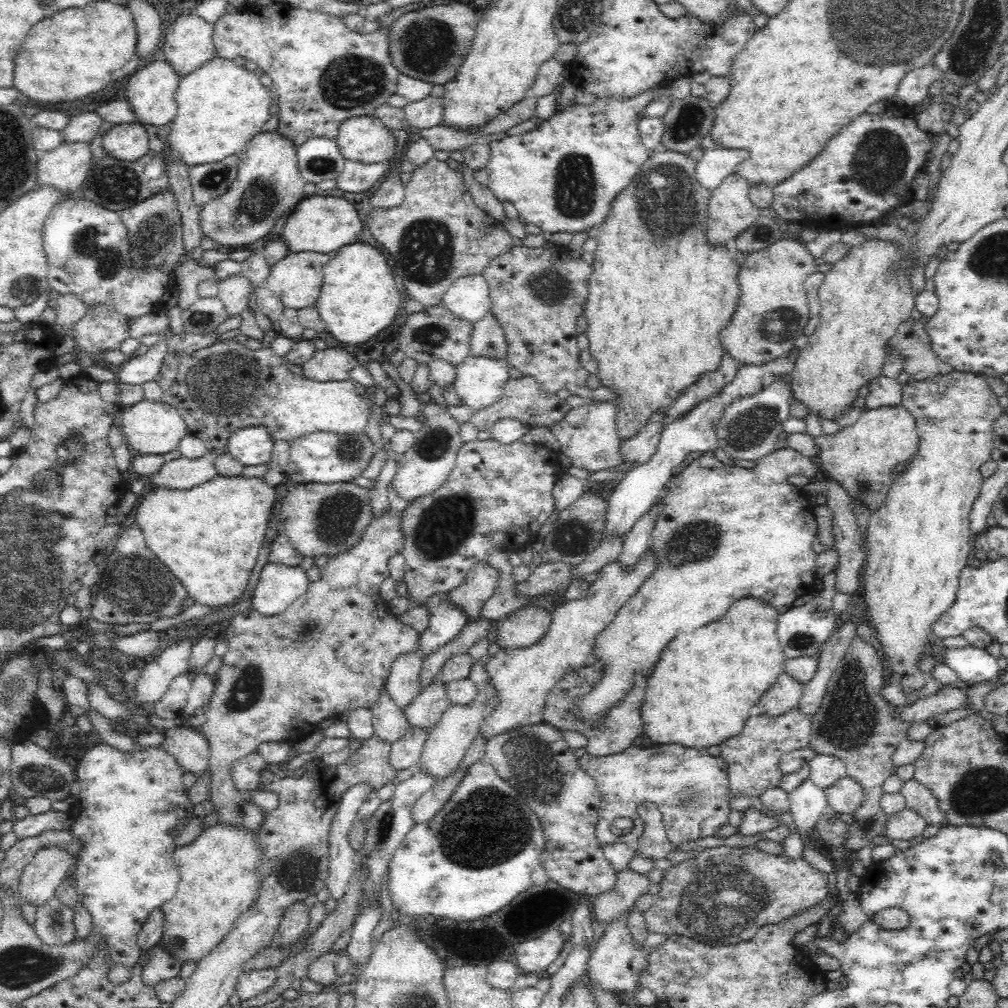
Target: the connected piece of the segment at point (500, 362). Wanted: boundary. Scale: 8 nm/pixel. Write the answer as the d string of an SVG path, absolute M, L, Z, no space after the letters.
M470 355L455 367L454 390L464 406L477 411L494 404L511 381L507 358Z

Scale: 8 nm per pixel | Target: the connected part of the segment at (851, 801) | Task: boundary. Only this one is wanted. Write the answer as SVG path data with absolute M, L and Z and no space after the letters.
M846 775L825 790L831 812L853 814L862 800L862 787Z

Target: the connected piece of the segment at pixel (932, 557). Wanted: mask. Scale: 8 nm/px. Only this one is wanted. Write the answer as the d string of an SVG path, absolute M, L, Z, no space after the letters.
M956 370L924 380L910 379L903 385L901 397L901 404L915 418L919 442L916 454L904 462L906 468L894 478L880 508L870 515L862 571L864 589L861 591L879 639L888 684L920 691L927 678L916 665L920 662L918 658L926 650L934 622L953 604L961 571L968 565L970 552L974 550L969 516L985 479L979 468L991 459L993 428L1004 408L982 376Z

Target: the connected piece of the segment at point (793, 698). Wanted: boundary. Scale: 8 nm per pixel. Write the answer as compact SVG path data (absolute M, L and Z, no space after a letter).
M784 670L772 687L760 697L758 708L764 715L780 716L799 706L803 690L804 686Z

